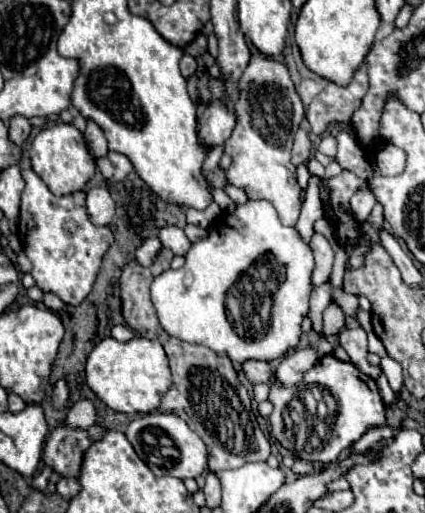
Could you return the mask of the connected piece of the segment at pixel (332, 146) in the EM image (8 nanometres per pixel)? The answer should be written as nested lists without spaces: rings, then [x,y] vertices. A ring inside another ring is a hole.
[[[331,134],[323,136],[323,140],[319,144],[319,152],[327,154],[327,156],[335,156],[335,150],[337,150],[337,138],[331,136]]]

